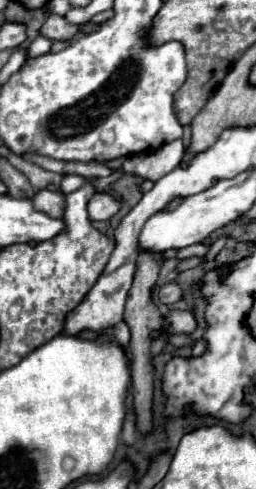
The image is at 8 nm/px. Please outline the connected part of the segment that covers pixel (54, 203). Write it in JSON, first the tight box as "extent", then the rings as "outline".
{"extent":[33,190,65,218],"outline":[[[41,190],[33,196],[35,210],[49,214],[51,218],[61,218],[65,210],[65,196],[61,192],[51,192],[51,190]]]}

